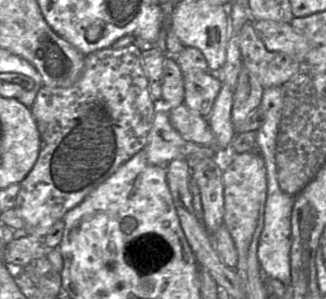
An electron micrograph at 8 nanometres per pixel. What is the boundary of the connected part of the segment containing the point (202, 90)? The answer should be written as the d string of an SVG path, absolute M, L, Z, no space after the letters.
M191 70L183 74L183 103L202 117L209 117L222 81L208 71Z

